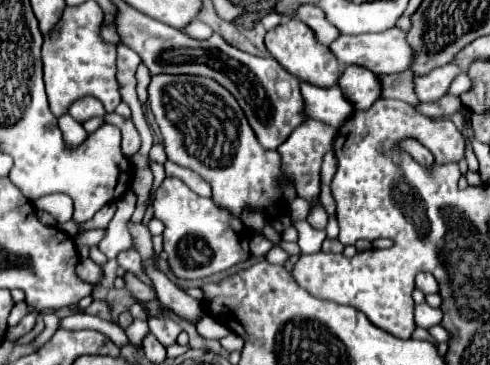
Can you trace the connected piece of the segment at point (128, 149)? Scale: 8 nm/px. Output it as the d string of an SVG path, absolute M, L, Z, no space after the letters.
M106 113L106 115L104 115L104 121L116 125L116 127L122 131L122 153L124 153L126 157L136 155L138 149L140 149L140 135L138 135L132 119L126 119L126 117L118 115L118 113L112 113L112 115Z

